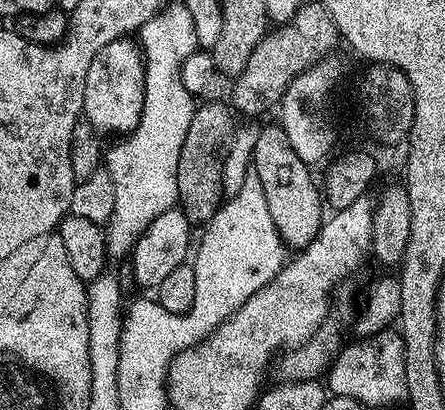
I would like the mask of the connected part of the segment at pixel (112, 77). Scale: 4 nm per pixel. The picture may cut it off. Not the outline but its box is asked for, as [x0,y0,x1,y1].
[83,37,143,136]

